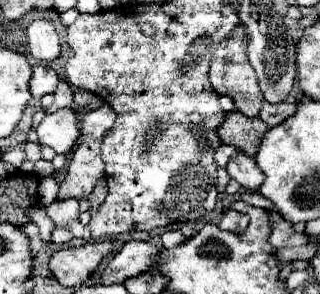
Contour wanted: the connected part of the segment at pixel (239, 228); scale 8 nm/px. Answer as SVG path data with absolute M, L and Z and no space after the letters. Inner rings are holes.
M227 210L223 220L219 222L219 228L227 230L227 232L235 232L235 234L241 234L243 230L247 230L249 226L249 218L247 214L241 214L241 212L233 212L233 210Z

